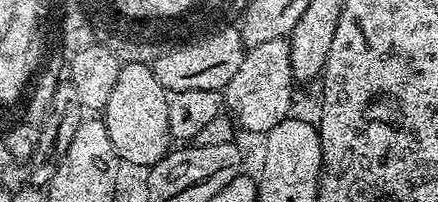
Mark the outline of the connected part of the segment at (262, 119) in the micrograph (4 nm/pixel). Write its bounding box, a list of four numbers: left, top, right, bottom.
[223,42,294,136]

